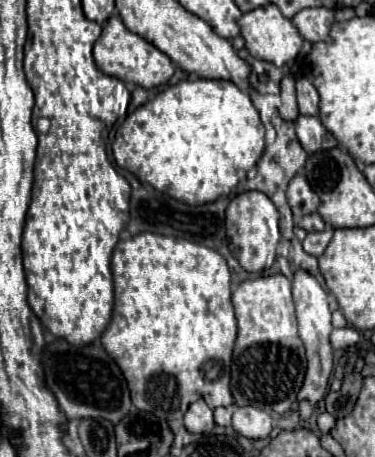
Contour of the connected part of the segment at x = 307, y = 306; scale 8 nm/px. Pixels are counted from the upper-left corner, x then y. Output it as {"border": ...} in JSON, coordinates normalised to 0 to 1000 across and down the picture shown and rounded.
{"border":[[[808,586],[781,591],[781,656],[787,656],[787,678],[792,678],[792,700],[797,700],[797,735],[819,761],[819,818],[808,832],[808,845],[797,853],[792,875],[819,875],[829,884],[845,884],[861,875],[872,845],[877,845],[877,823],[888,814],[888,761],[877,753],[877,731],[888,722],[883,713],[883,678],[872,665],[872,643],[856,630],[856,621],[840,613],[835,600],[824,600]]]}

